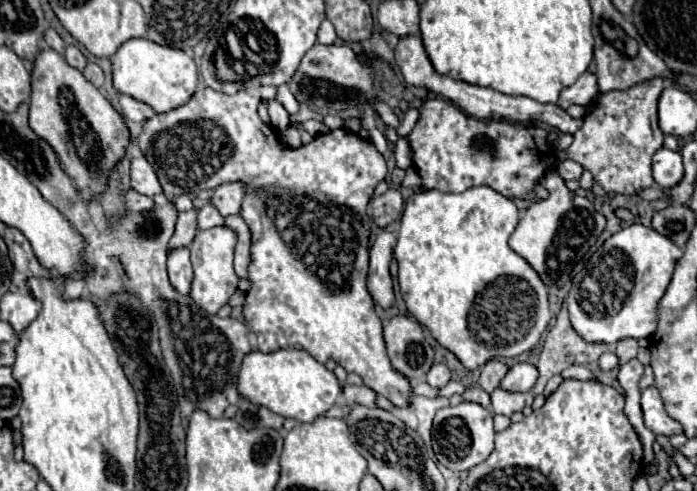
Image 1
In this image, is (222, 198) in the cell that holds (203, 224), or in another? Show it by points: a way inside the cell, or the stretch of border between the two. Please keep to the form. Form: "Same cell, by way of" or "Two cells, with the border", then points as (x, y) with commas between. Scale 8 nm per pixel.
Two cells, with the border (207, 201), (211, 203), (211, 205), (214, 206), (214, 208), (218, 210), (218, 212), (224, 218)

